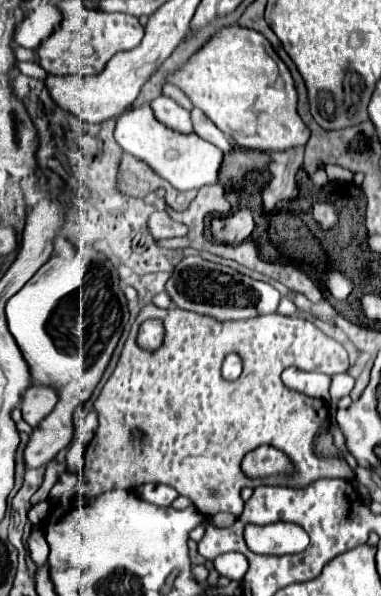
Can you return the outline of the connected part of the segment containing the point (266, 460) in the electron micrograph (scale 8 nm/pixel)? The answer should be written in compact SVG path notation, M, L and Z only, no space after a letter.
M260 445L258 449L246 453L242 459L242 469L246 477L270 477L280 473L292 473L296 469L292 461L288 461L288 455L280 453L280 449L274 449L272 445Z

